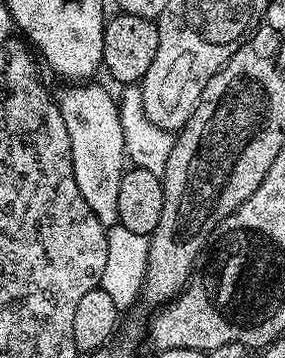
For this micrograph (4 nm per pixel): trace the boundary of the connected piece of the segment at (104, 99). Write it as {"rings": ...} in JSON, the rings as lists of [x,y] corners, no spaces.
{"rings":[[[64,87],[58,93],[58,104],[62,111],[62,119],[70,131],[70,151],[74,163],[74,175],[78,179],[78,191],[82,191],[82,199],[100,217],[106,227],[117,224],[116,219],[116,185],[122,183],[122,175],[126,168],[124,155],[124,136],[122,123],[118,120],[118,101],[115,96],[108,97],[104,89],[84,89],[88,87]]]}

